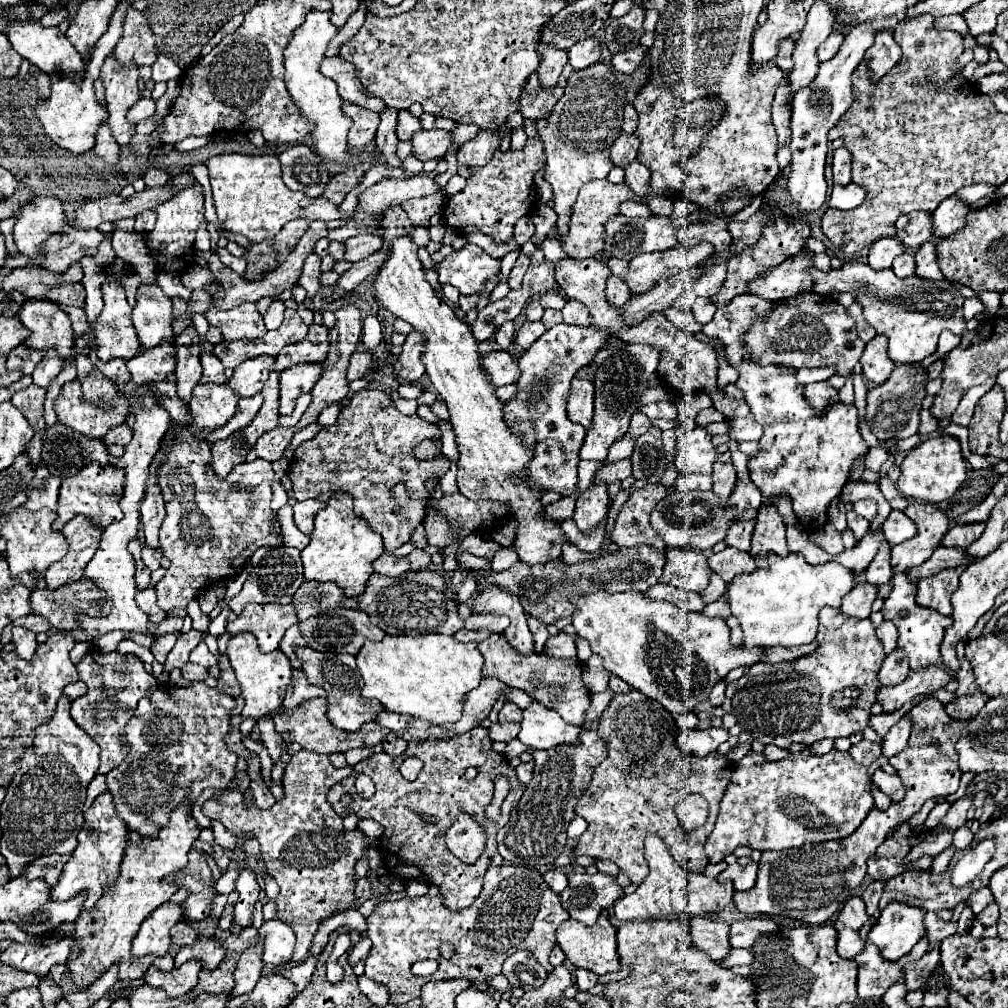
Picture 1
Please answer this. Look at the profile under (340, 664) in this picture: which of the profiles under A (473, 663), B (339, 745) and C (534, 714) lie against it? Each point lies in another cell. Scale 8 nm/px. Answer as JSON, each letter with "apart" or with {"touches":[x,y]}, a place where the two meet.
{"A":{"touches":[360,685]},"B":{"touches":[339,727]},"C":"apart"}

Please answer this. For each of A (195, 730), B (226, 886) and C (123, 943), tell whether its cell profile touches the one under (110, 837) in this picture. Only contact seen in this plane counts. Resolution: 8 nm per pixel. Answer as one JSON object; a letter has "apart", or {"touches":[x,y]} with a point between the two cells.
{"A":{"touches":[115,811]},"B":"apart","C":{"touches":[109,885]}}

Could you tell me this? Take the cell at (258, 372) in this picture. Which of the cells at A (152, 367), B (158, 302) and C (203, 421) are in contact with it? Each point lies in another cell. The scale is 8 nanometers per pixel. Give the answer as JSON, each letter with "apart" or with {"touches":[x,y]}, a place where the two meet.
{"A":"apart","B":"apart","C":{"touches":[232,390]}}

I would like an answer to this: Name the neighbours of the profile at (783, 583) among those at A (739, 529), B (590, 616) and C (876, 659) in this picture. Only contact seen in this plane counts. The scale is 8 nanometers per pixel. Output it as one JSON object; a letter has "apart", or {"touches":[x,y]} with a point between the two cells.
{"A":"apart","B":{"touches":[752,647]},"C":{"touches":[817,618]}}

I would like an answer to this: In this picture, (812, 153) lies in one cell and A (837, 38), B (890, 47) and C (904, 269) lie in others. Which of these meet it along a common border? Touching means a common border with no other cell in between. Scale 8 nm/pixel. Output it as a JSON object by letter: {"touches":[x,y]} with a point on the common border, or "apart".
{"A":{"touches":[837,51]},"B":{"touches":[869,47]},"C":"apart"}

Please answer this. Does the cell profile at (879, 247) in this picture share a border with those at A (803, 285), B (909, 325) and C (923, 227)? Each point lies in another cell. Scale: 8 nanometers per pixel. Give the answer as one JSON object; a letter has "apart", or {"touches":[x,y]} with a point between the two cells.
{"A":"apart","B":{"touches":[877,269]},"C":{"touches":[900,241]}}

